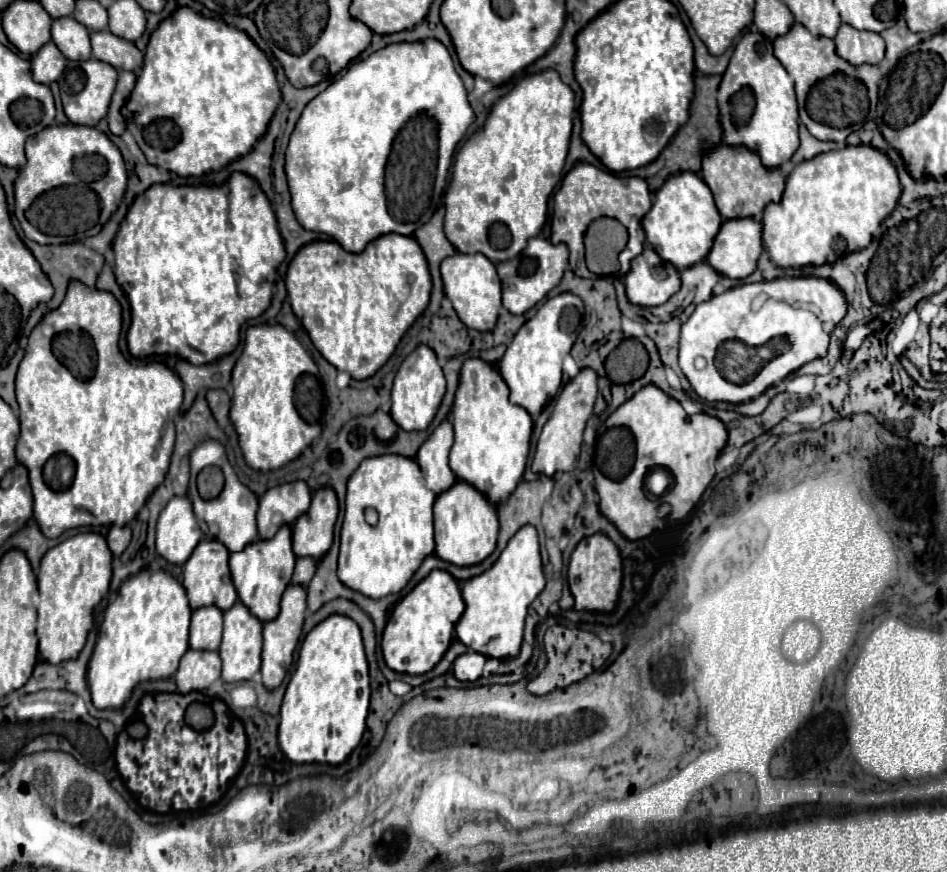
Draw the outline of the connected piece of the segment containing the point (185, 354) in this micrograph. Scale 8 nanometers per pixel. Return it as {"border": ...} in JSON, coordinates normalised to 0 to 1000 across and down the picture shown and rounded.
{"border":[[[246,197],[233,213],[162,211],[136,236],[119,278],[121,319],[138,349],[134,399],[145,411],[185,406],[202,417],[221,417],[248,401],[254,374],[286,349],[293,305],[301,296],[290,243],[273,209]]]}

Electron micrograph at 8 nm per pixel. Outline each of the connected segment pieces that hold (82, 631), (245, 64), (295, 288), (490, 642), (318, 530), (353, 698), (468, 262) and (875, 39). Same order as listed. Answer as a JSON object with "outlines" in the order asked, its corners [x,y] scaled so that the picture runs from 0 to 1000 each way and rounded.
{"outlines":[[[[88,610],[77,617],[71,617],[69,622],[60,624],[45,638],[43,654],[38,661],[41,683],[43,683],[43,690],[39,695],[39,729],[41,729],[41,750],[48,759],[62,761],[67,757],[79,755],[90,741],[92,725],[98,718],[98,697],[107,690],[107,686],[115,677],[117,642],[119,638],[117,633],[113,633],[113,619],[100,610]]],[[[189,7],[159,39],[151,78],[147,80],[136,117],[134,147],[143,156],[155,186],[189,202],[212,202],[221,195],[233,195],[267,170],[280,154],[282,142],[297,117],[297,103],[286,71],[261,37],[242,30],[235,23],[216,21],[197,7]]],[[[404,268],[388,280],[388,284],[379,291],[362,287],[352,275],[322,280],[305,300],[301,328],[312,362],[318,367],[333,399],[343,408],[343,413],[356,424],[369,427],[371,433],[385,436],[409,415],[423,385],[451,353],[457,326],[451,298],[442,280],[438,280],[438,273]]],[[[556,601],[535,622],[535,628],[529,633],[529,638],[516,654],[502,663],[495,663],[489,670],[487,679],[491,688],[491,702],[480,718],[483,732],[493,743],[512,752],[544,752],[550,741],[556,697],[573,674],[576,661],[571,651],[569,617],[565,603]]],[[[347,557],[333,562],[326,585],[309,601],[309,633],[314,638],[339,640],[350,628],[356,589],[354,562]]],[[[350,704],[320,734],[314,766],[297,807],[293,849],[307,874],[360,876],[379,853],[390,817],[390,761],[379,718],[362,704]]],[[[480,289],[480,294],[474,294],[468,298],[466,307],[470,337],[478,346],[478,353],[489,372],[502,378],[518,378],[525,367],[525,358],[529,353],[529,323],[523,312],[523,303],[514,298],[510,291],[487,291]]],[[[888,28],[882,53],[888,67],[907,76],[907,73],[928,73],[935,62],[935,48],[924,37],[909,37],[897,28]]]]}

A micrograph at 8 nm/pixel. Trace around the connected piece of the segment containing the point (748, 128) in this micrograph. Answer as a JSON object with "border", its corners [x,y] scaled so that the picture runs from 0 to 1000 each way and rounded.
{"border":[[[793,34],[780,46],[770,78],[763,85],[759,99],[759,126],[763,163],[778,167],[785,165],[804,179],[808,190],[825,190],[833,186],[835,177],[844,167],[842,154],[842,117],[837,106],[837,92],[816,64],[816,50],[806,39]]]}

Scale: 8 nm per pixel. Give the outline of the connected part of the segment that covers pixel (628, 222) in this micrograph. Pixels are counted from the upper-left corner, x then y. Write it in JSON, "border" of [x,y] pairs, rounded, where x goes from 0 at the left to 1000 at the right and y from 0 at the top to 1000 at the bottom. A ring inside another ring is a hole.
{"border":[[[614,186],[605,195],[599,197],[584,229],[586,229],[586,239],[584,239],[584,255],[582,255],[582,278],[599,280],[603,310],[614,319],[622,319],[622,310],[616,298],[618,264],[624,252],[635,250],[635,248],[645,248],[645,250],[652,250],[664,264],[664,278],[660,287],[656,289],[656,314],[662,314],[664,300],[679,289],[679,280],[681,280],[681,264],[677,259],[677,250],[687,239],[687,220],[683,216],[683,209],[671,202],[658,204],[641,195],[635,195],[626,188]]]}

